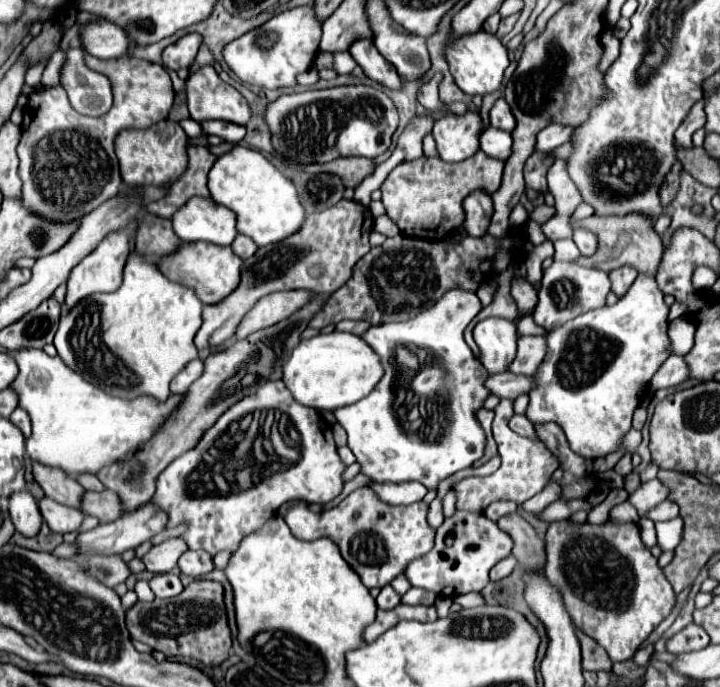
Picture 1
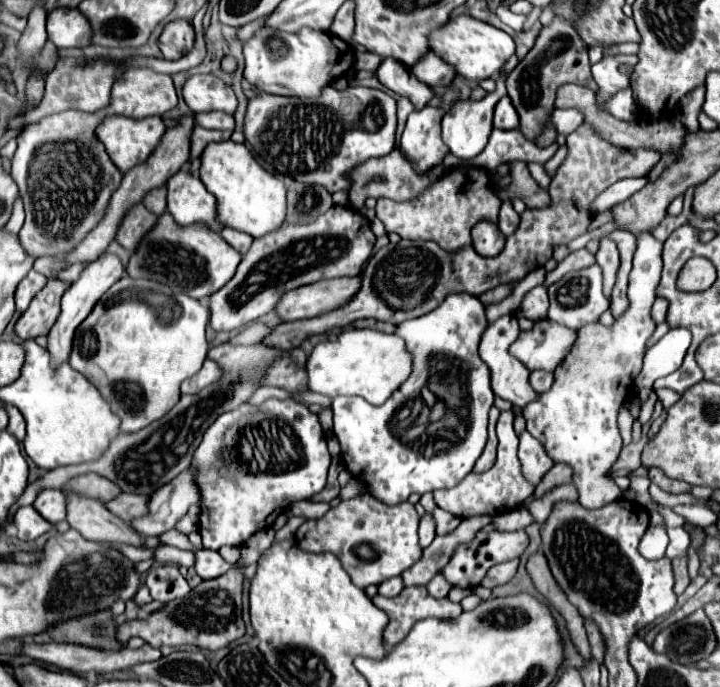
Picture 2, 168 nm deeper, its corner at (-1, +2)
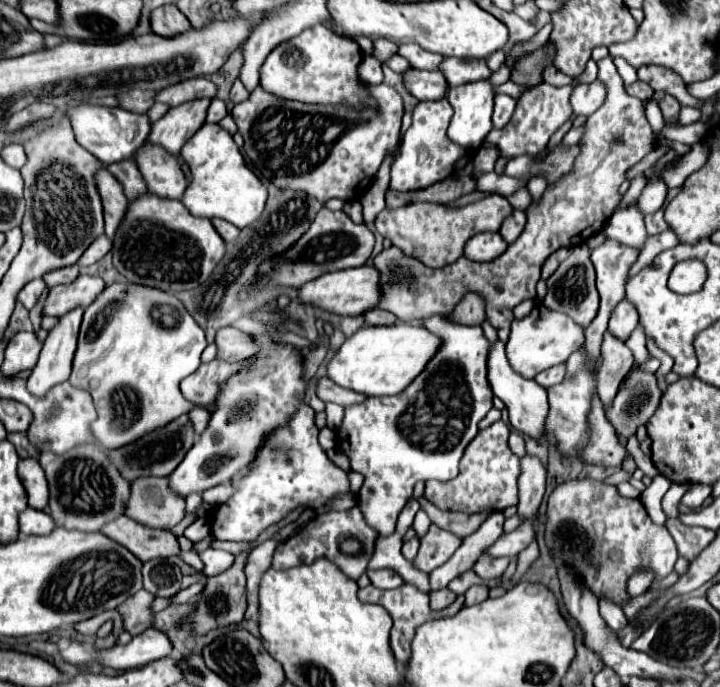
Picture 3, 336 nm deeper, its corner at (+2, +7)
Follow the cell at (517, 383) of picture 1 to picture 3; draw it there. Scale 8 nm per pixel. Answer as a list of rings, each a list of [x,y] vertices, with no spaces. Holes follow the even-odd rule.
[[[558,364],[558,366],[552,366],[552,368],[548,368],[548,370],[540,372],[540,374],[536,374],[536,378],[534,378],[534,380],[536,380],[540,386],[544,386],[544,388],[550,388],[550,386],[554,386],[554,384],[562,382],[564,374],[566,374],[566,368],[564,368],[564,364]]]

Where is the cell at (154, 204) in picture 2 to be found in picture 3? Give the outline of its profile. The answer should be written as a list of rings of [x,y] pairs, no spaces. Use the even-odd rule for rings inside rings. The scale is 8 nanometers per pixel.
[[[130,158],[126,162],[116,162],[116,164],[110,164],[108,166],[110,174],[122,184],[124,188],[124,194],[128,196],[130,202],[134,202],[136,198],[148,194],[148,186],[146,186],[146,180],[142,178],[136,162]]]

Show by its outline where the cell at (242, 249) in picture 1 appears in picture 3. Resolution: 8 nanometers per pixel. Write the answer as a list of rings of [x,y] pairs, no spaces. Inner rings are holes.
[[[214,218],[214,220],[212,220],[212,224],[214,224],[214,228],[218,230],[218,234],[224,238],[224,242],[234,242],[234,240],[240,236],[240,228],[232,226],[232,224],[230,224],[230,222],[226,222],[226,220]]]

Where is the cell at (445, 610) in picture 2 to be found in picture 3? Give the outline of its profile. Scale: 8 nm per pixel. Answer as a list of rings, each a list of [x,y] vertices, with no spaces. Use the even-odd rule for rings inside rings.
[[[402,584],[400,588],[394,588],[394,590],[380,590],[380,588],[374,588],[374,586],[366,586],[358,592],[358,598],[364,600],[364,602],[372,602],[372,604],[380,604],[388,610],[388,614],[392,616],[394,620],[394,626],[392,626],[392,636],[390,636],[390,644],[392,644],[392,652],[396,656],[396,662],[400,664],[406,664],[406,658],[410,656],[410,642],[414,638],[414,632],[416,628],[426,622],[426,620],[434,620],[434,618],[440,618],[440,616],[452,616],[460,610],[460,606],[464,604],[464,596],[458,596],[456,602],[452,602],[448,608],[442,608],[442,610],[432,610],[430,608],[430,596],[422,590],[418,590],[416,586],[412,584]]]

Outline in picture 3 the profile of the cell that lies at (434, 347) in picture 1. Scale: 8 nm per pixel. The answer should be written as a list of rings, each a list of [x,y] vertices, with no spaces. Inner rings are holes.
[[[442,314],[426,318],[422,326],[442,340],[438,352],[426,364],[422,374],[418,374],[414,382],[410,382],[398,396],[366,398],[360,404],[346,406],[344,420],[336,430],[338,448],[350,458],[352,470],[364,476],[364,484],[356,496],[358,506],[362,508],[366,522],[370,522],[380,532],[380,536],[388,536],[394,532],[396,518],[412,496],[412,488],[416,482],[448,482],[458,474],[458,464],[464,448],[478,434],[478,422],[492,408],[492,390],[486,380],[486,350],[490,348],[490,342],[484,336],[482,328],[454,324],[448,316]]]

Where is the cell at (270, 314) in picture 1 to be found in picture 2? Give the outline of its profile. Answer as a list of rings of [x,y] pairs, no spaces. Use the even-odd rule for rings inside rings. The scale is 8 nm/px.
[[[361,275],[357,277],[337,277],[317,281],[313,285],[297,287],[281,297],[275,311],[283,321],[297,321],[297,319],[311,319],[315,315],[323,315],[337,307],[343,307],[353,299],[357,287],[361,285]]]

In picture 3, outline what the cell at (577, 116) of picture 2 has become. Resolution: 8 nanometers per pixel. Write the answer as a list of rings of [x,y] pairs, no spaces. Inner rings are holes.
[[[592,82],[592,84],[580,84],[574,88],[570,104],[574,116],[590,116],[598,106],[602,106],[606,96],[606,90],[602,90],[602,82]]]

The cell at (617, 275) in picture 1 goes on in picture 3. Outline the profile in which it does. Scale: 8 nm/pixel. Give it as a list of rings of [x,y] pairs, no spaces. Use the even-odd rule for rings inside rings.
[[[626,298],[620,300],[614,306],[612,316],[610,316],[610,324],[608,324],[610,332],[614,336],[618,336],[620,340],[626,340],[632,334],[632,330],[636,328],[636,324],[638,324],[638,310],[636,310],[636,306],[632,302],[628,302]]]

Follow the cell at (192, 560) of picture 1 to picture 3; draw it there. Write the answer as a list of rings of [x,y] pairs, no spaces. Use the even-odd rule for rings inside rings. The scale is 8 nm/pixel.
[[[204,550],[200,554],[200,560],[204,562],[204,574],[206,576],[216,576],[216,574],[222,574],[226,568],[232,566],[234,562],[234,556],[230,552],[224,552],[224,550]]]

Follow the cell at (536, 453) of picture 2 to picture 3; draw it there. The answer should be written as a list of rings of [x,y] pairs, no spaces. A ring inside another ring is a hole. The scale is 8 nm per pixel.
[[[524,454],[520,458],[520,468],[522,472],[518,476],[518,490],[520,490],[518,514],[532,518],[546,492],[546,466],[536,456]]]

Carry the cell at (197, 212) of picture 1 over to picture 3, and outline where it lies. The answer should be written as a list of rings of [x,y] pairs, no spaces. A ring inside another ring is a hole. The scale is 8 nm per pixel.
[[[144,144],[142,150],[138,150],[136,162],[152,194],[166,200],[182,200],[190,180],[184,176],[176,158],[170,158],[170,154],[166,154],[166,150],[158,150],[158,146]]]

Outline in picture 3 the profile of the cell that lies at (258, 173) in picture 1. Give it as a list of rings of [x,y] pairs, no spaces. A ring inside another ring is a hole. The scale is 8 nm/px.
[[[204,124],[182,148],[182,160],[190,166],[192,172],[190,190],[186,190],[186,198],[182,198],[182,202],[194,216],[222,218],[240,230],[254,224],[262,216],[268,188],[248,168],[244,156],[224,128],[218,124]]]

